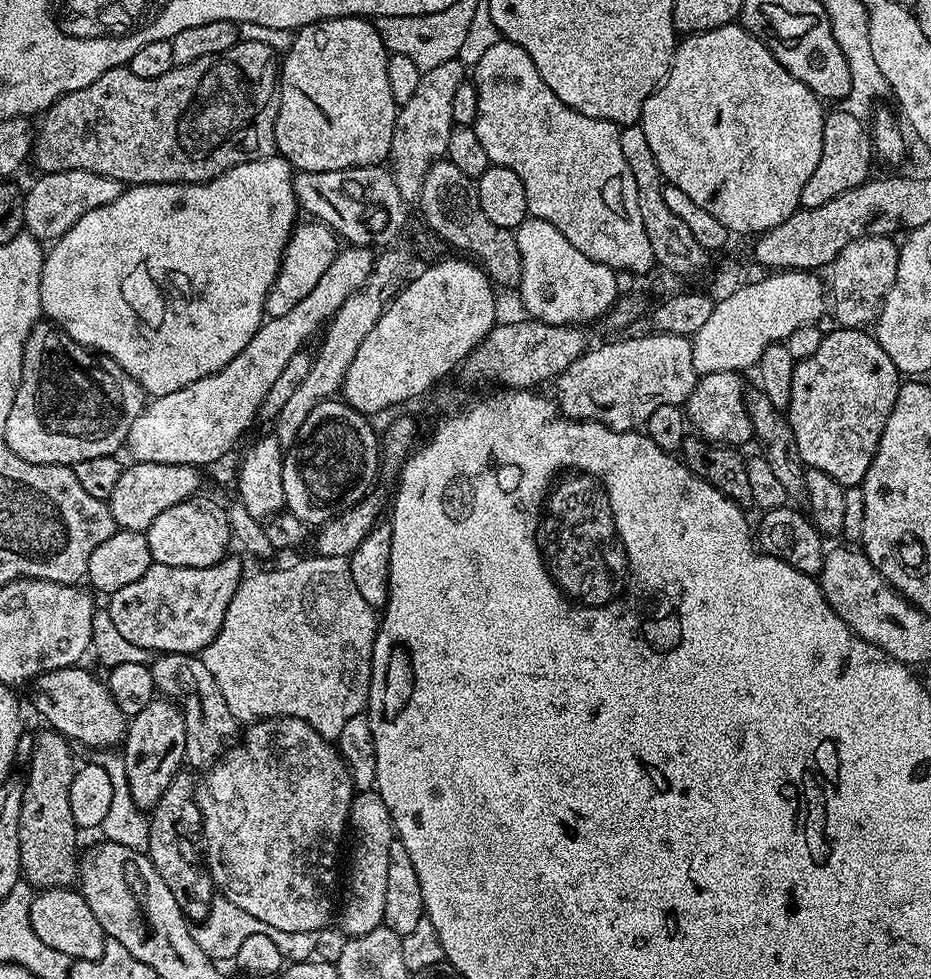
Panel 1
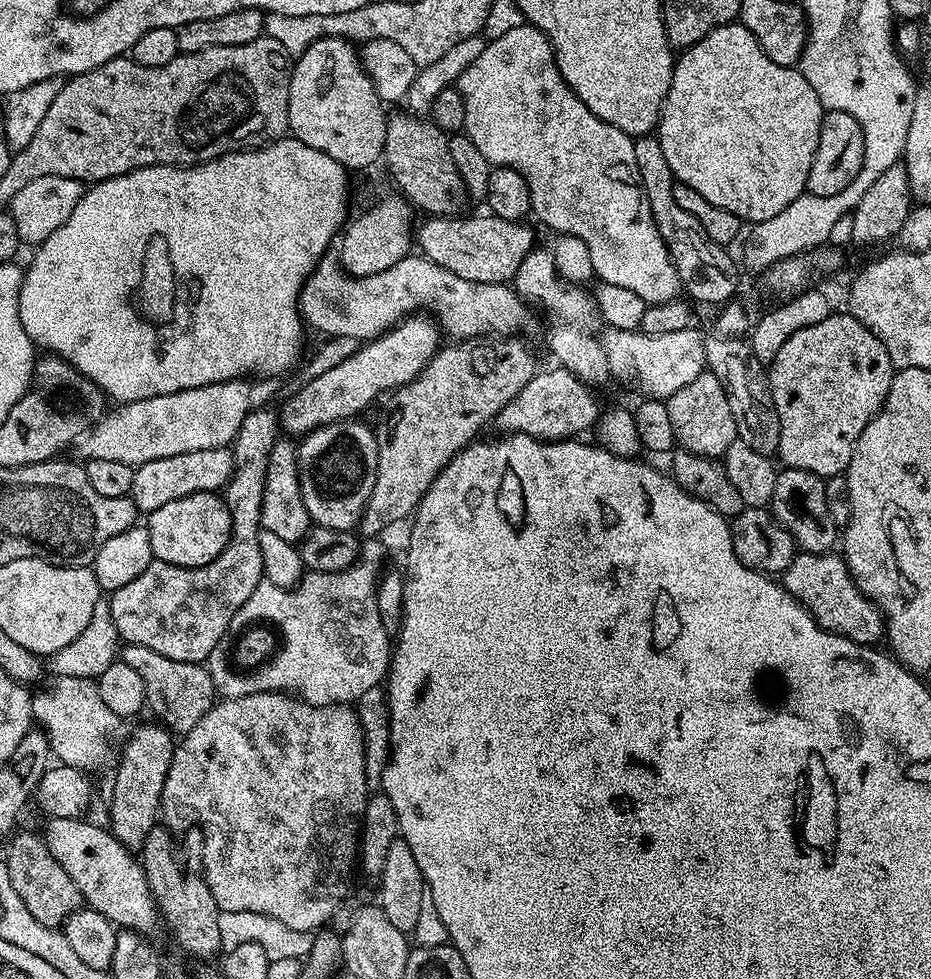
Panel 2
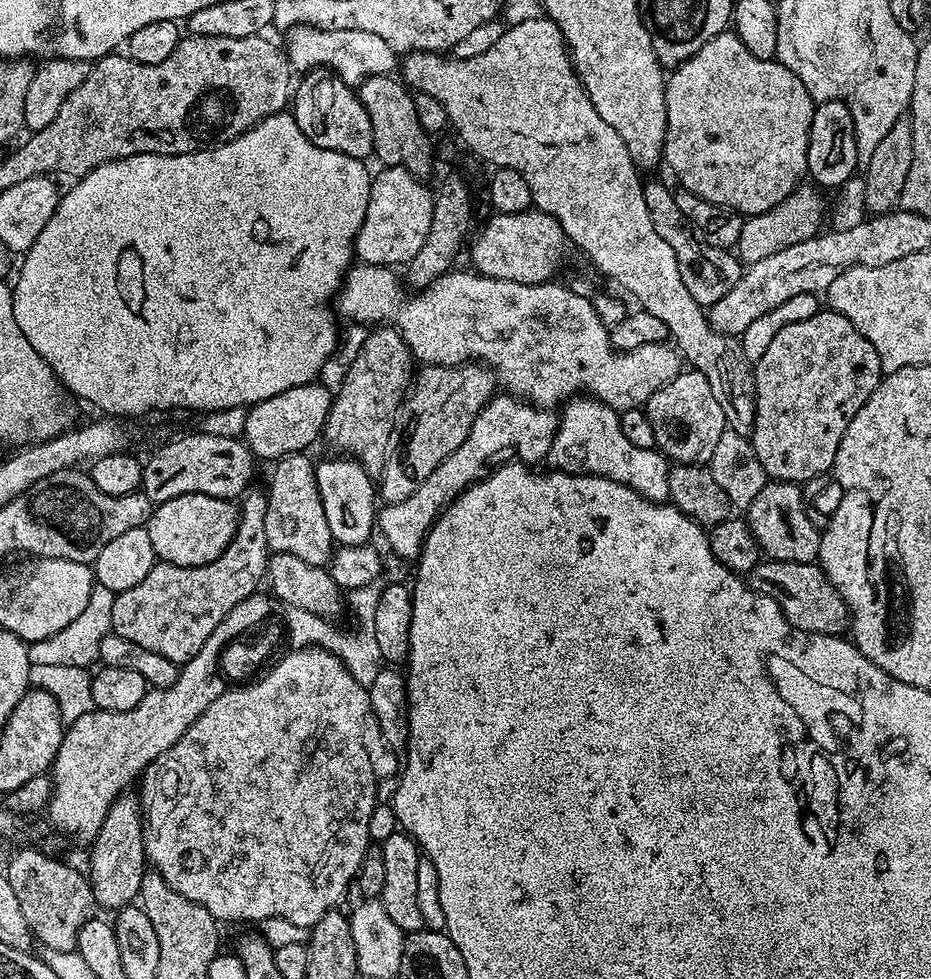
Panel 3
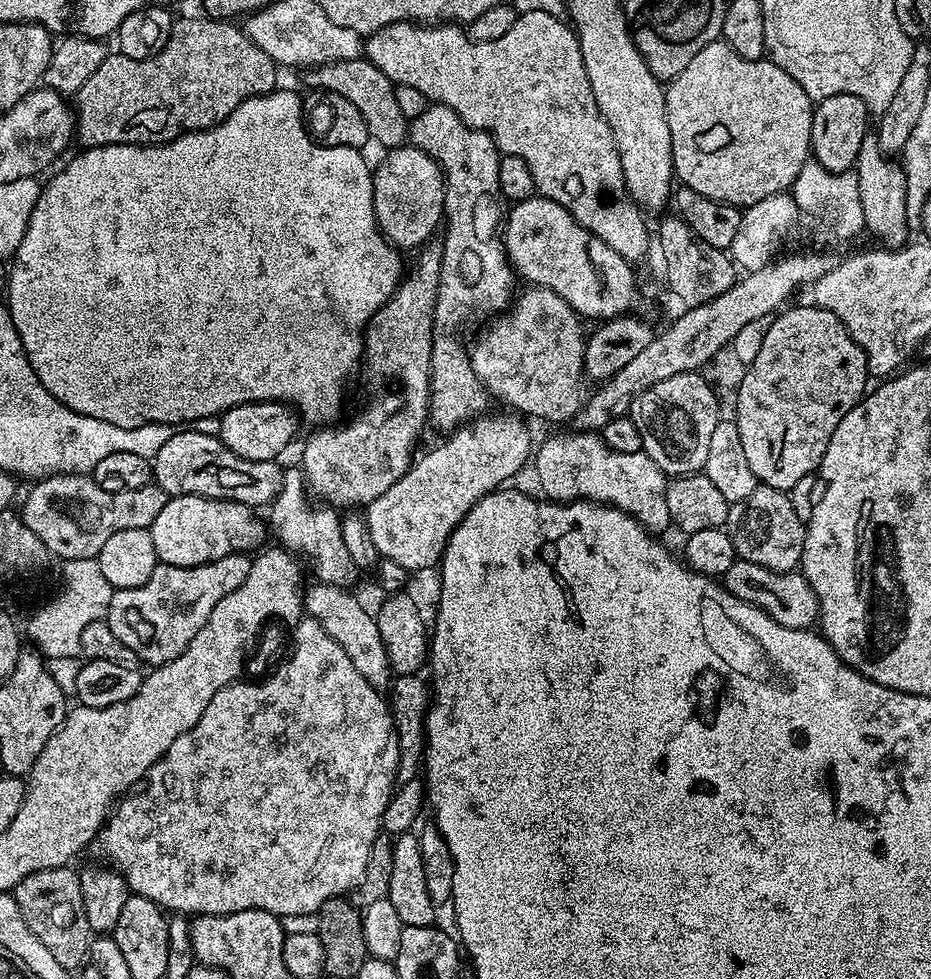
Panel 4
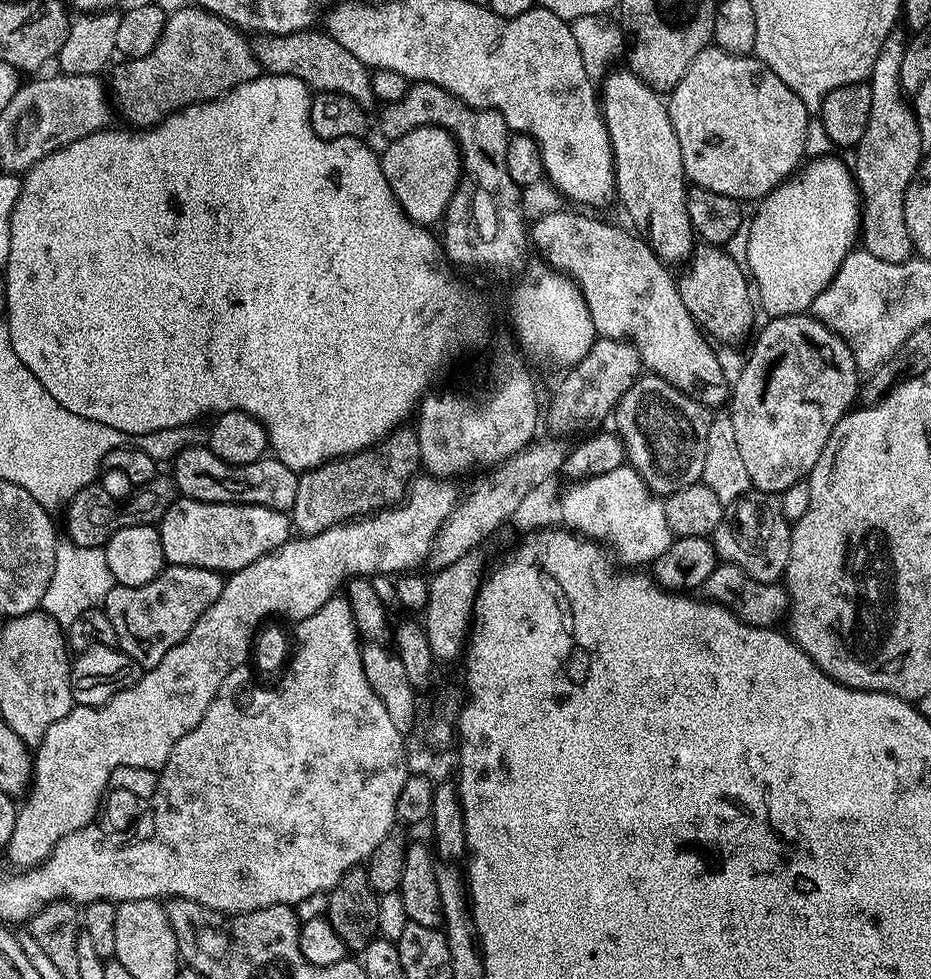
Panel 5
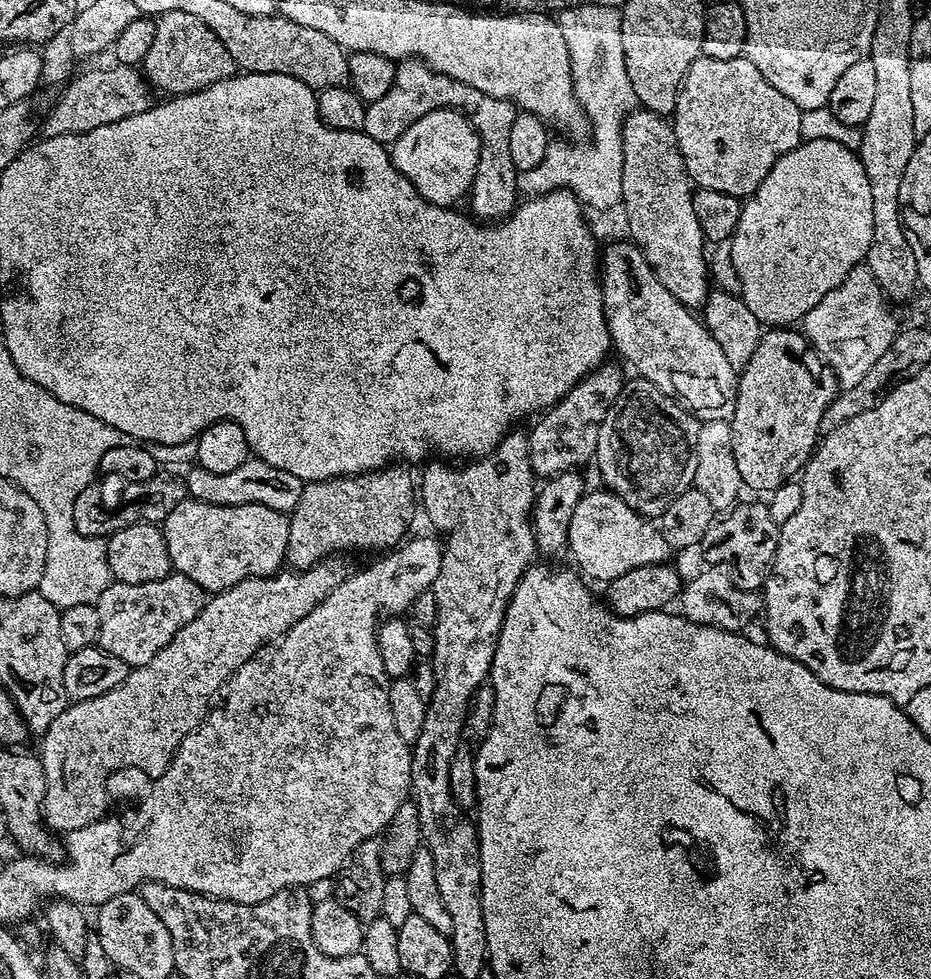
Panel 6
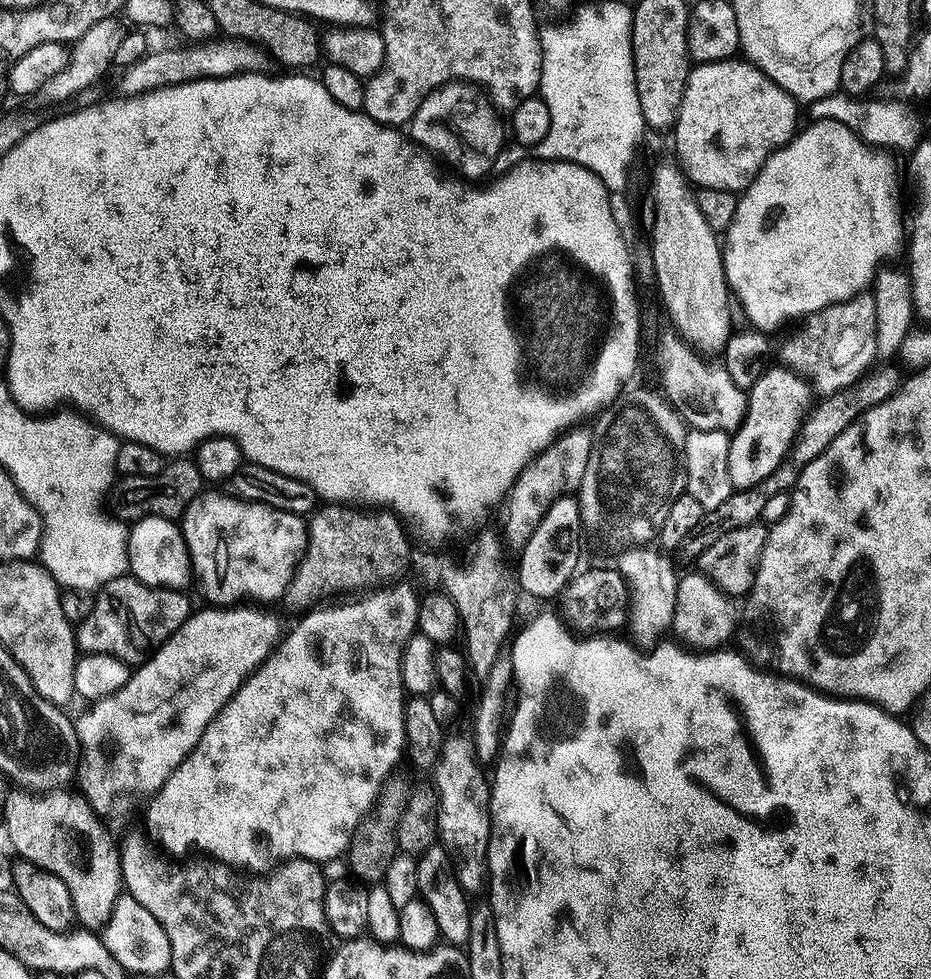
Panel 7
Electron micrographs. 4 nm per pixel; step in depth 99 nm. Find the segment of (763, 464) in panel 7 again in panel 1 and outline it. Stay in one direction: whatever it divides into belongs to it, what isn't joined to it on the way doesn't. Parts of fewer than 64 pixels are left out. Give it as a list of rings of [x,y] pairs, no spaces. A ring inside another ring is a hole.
[[[839,326],[833,327],[833,329],[833,332],[828,332],[821,338],[820,345],[805,360],[800,358],[795,361],[793,380],[790,382],[790,398],[786,407],[786,419],[792,428],[791,443],[794,445],[794,452],[799,463],[814,470],[822,470],[822,474],[830,474],[830,478],[834,478],[846,489],[857,487],[864,482],[866,470],[870,468],[870,462],[878,450],[878,442],[882,436],[882,430],[886,426],[886,418],[890,418],[890,410],[894,410],[896,395],[902,383],[902,374],[894,366],[894,362],[890,362],[890,354],[886,354],[886,350],[882,350],[882,346],[876,341],[876,337],[871,331]]]

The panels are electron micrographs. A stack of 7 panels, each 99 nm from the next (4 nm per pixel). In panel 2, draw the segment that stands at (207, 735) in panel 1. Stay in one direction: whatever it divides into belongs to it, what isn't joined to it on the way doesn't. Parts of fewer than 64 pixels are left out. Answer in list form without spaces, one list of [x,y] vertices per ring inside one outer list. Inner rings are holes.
[[[124,644],[118,656],[126,662],[126,666],[131,666],[141,676],[142,686],[146,686],[144,702],[147,711],[152,711],[156,715],[153,717],[173,733],[183,734],[194,730],[196,723],[217,703],[216,687],[203,663],[174,662],[174,658],[158,654],[158,650],[137,644]]]

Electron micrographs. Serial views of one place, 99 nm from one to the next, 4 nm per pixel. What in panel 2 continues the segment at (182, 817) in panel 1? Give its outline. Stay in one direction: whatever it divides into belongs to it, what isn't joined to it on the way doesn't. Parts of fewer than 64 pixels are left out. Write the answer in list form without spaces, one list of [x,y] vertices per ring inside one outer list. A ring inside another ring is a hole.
[[[157,826],[146,834],[144,845],[138,849],[140,865],[144,867],[146,882],[150,886],[152,896],[160,919],[172,931],[172,936],[192,956],[212,956],[221,951],[218,918],[220,907],[214,902],[214,894],[210,894],[210,886],[202,878],[196,880],[184,873],[180,865],[180,856],[176,853],[177,837],[169,829]]]

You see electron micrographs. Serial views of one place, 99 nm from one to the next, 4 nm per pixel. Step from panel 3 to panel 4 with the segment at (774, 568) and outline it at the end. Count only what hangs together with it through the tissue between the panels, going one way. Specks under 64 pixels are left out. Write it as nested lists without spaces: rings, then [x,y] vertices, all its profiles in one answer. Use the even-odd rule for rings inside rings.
[[[736,559],[734,566],[726,570],[722,583],[734,598],[742,598],[742,602],[750,602],[750,606],[758,606],[774,622],[778,622],[787,628],[811,629],[820,619],[820,603],[810,586],[806,582],[804,573],[771,572],[766,566],[754,566],[754,562]]]

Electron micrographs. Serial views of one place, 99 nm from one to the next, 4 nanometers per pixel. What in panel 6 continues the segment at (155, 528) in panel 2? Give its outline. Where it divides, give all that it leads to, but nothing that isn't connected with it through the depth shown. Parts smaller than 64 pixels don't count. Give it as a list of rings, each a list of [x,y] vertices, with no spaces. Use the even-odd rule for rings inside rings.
[[[185,498],[178,502],[178,506],[174,506],[174,510],[170,510],[170,514],[162,522],[162,531],[166,538],[166,548],[170,550],[173,569],[198,582],[198,586],[202,586],[208,594],[225,592],[227,588],[247,580],[249,576],[276,575],[285,563],[290,538],[288,516],[278,510],[270,510],[270,506],[226,506],[191,498]]]

